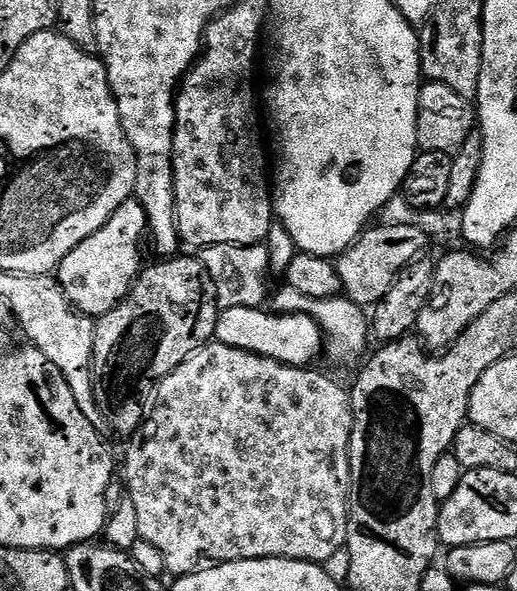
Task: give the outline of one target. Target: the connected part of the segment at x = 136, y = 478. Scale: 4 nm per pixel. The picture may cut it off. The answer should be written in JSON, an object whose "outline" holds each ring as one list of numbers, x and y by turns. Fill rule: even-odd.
{"outline":[[208,343,202,347,189,359,185,359,185,363,181,363,181,367,174,369,164,381,159,382,157,386,157,394,159,398,155,401,155,406,150,406,149,412,146,414,145,420,139,429,130,438,131,446,127,449,127,462,122,462,121,476,125,482,125,493,133,499,133,508,137,511,137,527,139,528,139,536,145,543,153,543,153,547,157,547,157,551,161,551,161,555,165,559,165,567,167,573,173,575,182,575,185,573,194,573,196,569,206,566,208,563,216,565,224,565,226,561,248,561,249,559,269,559,276,557,277,559,293,559,294,561,314,561,316,563,327,563,327,560,334,555,335,552,342,550,347,543,347,530,349,528,349,502,351,499,351,460,349,459,349,451,351,450,351,428,353,427,353,415,351,414,351,394,346,388,342,389,337,382,331,377,326,377,323,373,318,373,315,367,296,367,294,365,283,365,280,361,274,361,268,357,262,357,256,353,250,353,244,349,237,347,229,347,218,343]]}

